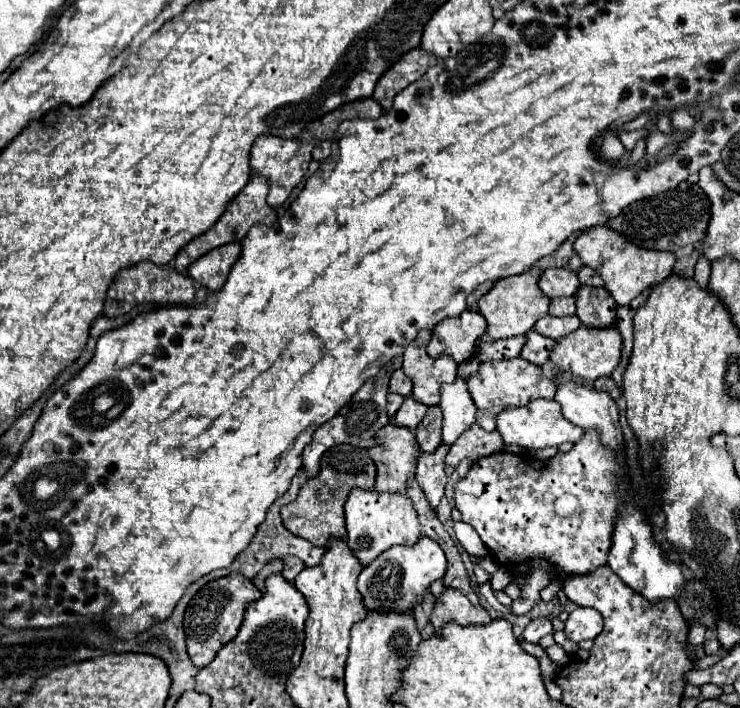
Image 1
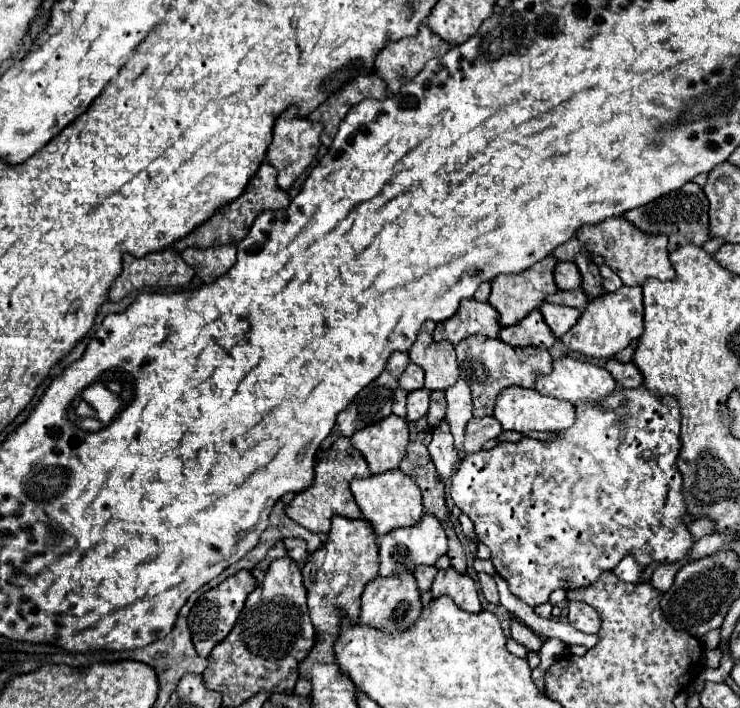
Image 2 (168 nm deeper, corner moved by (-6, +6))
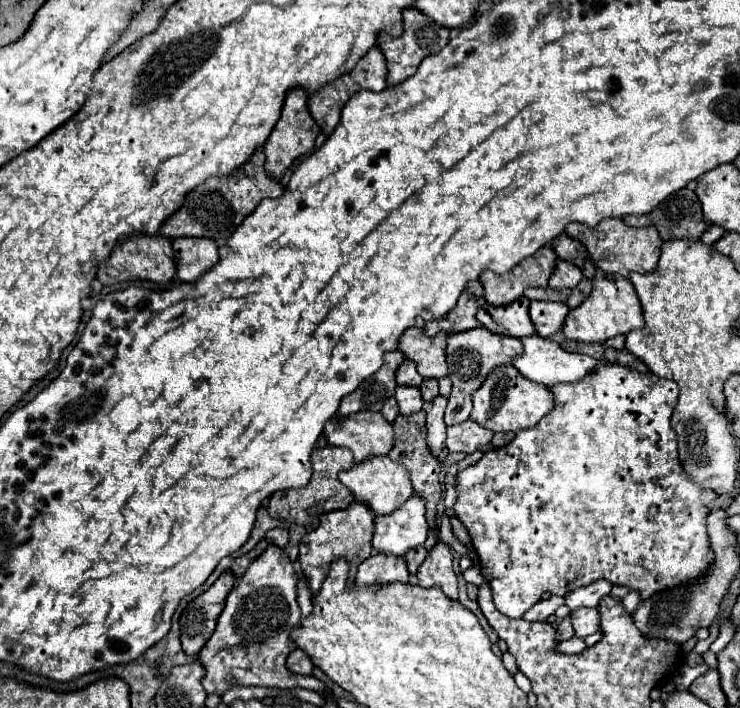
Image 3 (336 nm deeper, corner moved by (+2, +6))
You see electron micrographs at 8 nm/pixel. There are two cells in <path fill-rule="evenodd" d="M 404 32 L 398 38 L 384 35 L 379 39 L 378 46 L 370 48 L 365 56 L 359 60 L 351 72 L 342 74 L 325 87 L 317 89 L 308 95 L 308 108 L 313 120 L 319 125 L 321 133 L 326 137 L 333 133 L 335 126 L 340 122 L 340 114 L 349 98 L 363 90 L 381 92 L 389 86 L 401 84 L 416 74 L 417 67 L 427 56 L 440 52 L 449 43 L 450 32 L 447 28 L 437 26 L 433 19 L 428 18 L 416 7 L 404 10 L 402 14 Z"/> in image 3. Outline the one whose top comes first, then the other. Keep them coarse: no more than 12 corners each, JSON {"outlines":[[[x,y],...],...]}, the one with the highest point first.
{"outlines":[[[416,7],[402,14],[404,32],[384,35],[386,84],[416,74],[427,56],[449,43],[450,32]],[[380,47],[351,72],[308,95],[313,120],[326,137],[349,98],[381,92],[388,75]]]}

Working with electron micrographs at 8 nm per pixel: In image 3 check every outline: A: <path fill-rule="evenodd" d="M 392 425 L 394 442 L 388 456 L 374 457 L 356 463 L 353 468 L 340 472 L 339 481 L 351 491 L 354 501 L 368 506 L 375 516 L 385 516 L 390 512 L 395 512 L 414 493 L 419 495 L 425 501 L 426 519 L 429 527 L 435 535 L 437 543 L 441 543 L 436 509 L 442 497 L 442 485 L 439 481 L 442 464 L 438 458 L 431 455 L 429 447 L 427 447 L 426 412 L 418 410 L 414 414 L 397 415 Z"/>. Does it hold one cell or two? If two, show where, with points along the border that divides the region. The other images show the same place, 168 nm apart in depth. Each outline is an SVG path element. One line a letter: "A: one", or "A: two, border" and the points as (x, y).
A: two, border (387, 457), (400, 463), (408, 472), (414, 492)

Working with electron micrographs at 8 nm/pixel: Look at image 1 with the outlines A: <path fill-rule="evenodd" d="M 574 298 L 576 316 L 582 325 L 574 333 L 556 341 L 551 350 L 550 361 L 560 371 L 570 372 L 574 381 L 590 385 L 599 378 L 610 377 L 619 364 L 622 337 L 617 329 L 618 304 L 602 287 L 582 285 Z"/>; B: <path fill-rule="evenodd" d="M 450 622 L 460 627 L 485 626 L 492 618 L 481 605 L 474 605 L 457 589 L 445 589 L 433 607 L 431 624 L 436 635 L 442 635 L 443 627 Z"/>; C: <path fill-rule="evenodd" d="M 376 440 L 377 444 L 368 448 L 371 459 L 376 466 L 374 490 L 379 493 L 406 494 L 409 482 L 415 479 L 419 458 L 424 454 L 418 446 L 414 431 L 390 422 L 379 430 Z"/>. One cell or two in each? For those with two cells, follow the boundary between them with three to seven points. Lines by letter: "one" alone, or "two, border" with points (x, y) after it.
A: two, border (582, 325), (598, 328), (616, 326)
B: one
C: one

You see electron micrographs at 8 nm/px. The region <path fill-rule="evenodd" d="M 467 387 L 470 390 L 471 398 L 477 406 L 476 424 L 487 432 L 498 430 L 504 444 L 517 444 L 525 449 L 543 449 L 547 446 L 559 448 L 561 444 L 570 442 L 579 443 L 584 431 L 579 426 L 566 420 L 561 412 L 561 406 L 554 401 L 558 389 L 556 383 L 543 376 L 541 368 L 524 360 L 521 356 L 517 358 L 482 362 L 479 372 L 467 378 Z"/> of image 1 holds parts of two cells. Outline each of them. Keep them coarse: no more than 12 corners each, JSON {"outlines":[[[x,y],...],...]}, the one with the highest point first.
{"outlines":[[[521,356],[482,362],[467,378],[476,424],[552,400],[556,383]],[[535,399],[499,414],[504,444],[525,449],[579,443],[584,431],[561,406]]]}

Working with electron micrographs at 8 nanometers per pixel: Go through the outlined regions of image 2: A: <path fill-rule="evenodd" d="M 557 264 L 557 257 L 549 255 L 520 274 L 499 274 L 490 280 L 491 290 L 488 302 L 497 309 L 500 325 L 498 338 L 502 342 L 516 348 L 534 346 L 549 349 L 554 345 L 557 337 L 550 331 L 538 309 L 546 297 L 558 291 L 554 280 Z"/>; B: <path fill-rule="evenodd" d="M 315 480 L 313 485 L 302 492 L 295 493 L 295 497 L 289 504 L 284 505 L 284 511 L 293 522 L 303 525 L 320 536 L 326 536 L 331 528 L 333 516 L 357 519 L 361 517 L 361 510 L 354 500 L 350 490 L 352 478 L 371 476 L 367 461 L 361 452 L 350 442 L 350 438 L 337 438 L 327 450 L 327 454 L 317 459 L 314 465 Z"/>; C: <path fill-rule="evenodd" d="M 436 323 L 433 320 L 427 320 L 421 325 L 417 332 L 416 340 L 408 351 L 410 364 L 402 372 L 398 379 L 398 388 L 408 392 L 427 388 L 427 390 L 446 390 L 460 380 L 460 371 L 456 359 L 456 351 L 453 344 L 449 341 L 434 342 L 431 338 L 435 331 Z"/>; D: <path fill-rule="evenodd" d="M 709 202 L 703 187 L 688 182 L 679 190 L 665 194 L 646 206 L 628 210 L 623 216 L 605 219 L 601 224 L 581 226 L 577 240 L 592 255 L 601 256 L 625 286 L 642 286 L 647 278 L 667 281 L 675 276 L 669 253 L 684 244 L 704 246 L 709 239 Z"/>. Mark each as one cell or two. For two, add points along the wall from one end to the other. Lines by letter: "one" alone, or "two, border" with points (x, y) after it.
A: two, border (537, 309), (532, 309), (514, 324), (500, 327)
B: one
C: two, border (410, 363), (416, 363), (422, 369), (424, 386)
D: two, border (622, 216), (647, 233), (662, 233), (667, 239), (667, 250), (669, 252)

